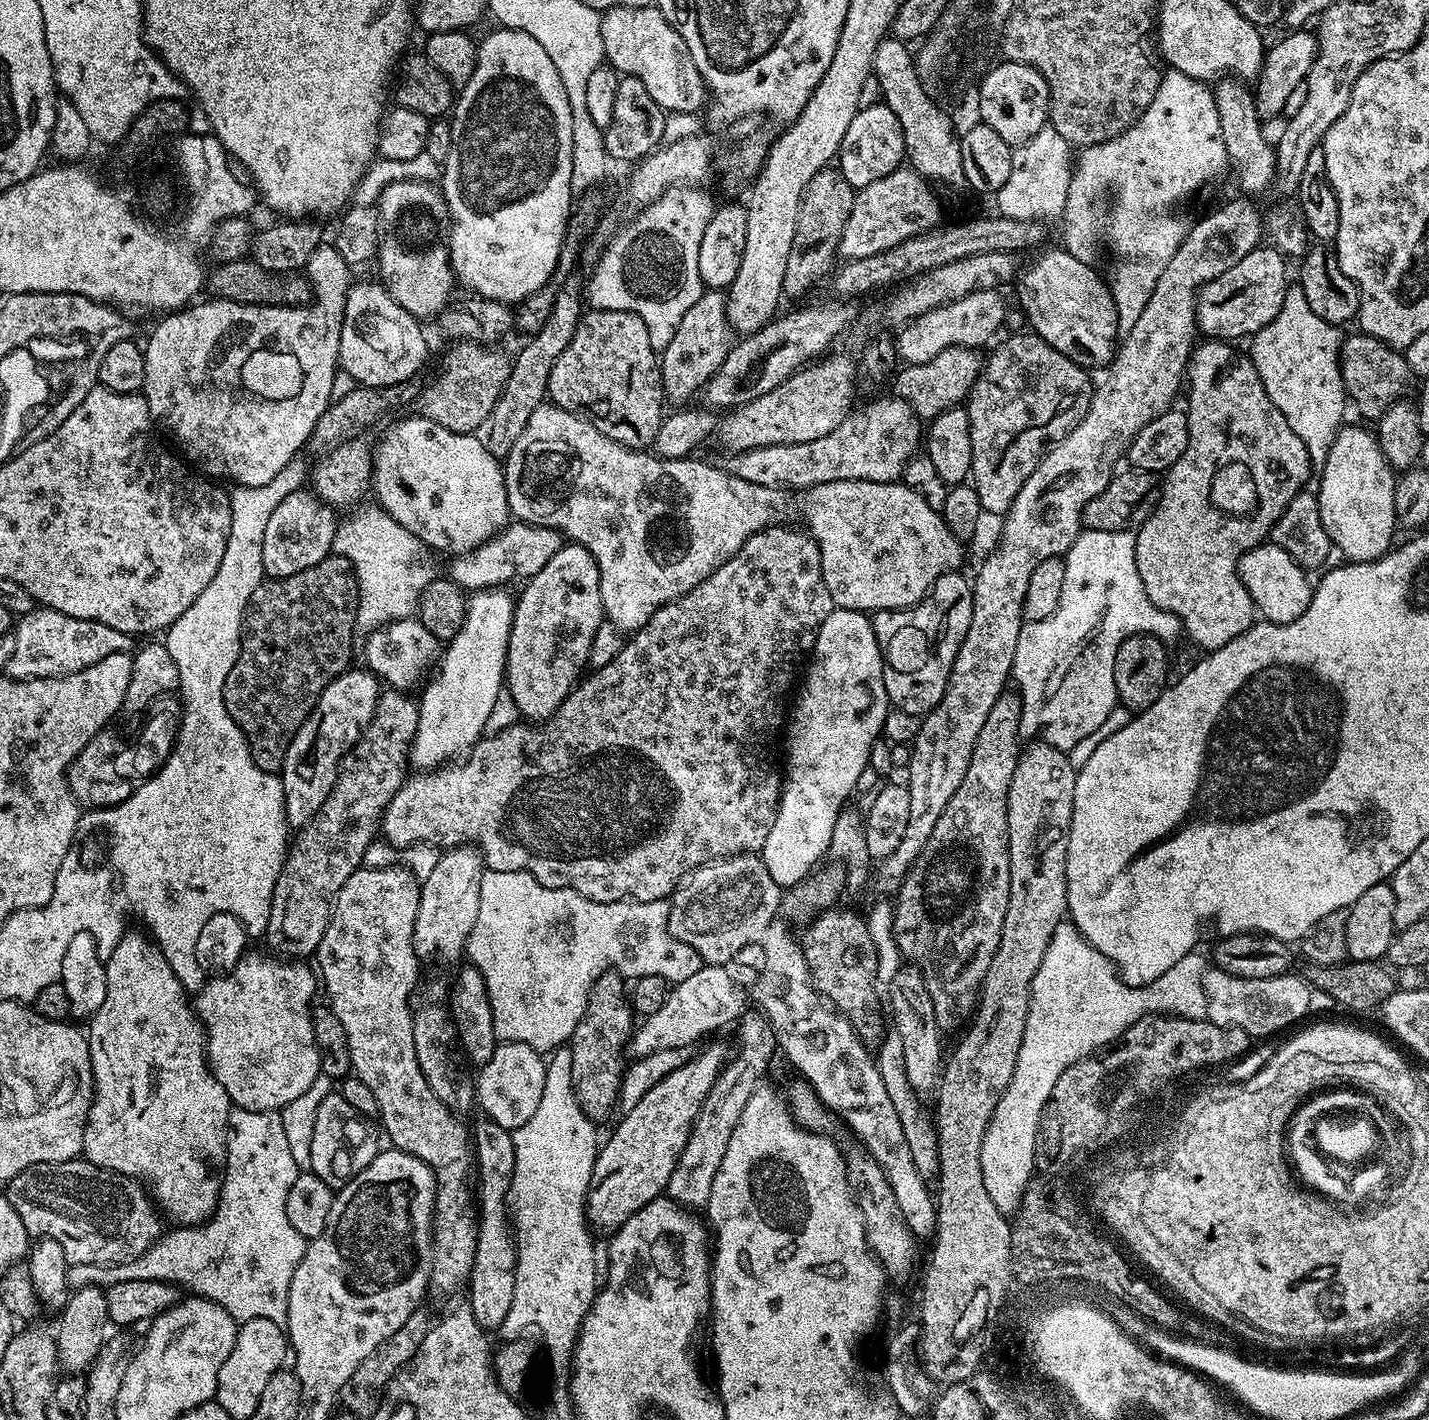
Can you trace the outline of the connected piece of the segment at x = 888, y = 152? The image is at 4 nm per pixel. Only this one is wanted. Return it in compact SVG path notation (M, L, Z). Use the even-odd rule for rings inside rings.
M881 102L861 108L854 114L854 122L850 122L850 127L846 129L846 138L842 138L838 153L838 167L846 178L846 182L850 182L852 189L859 190L870 186L870 182L878 182L878 178L886 178L886 174L901 167L904 159L904 131L900 129L894 110L890 110L887 104Z

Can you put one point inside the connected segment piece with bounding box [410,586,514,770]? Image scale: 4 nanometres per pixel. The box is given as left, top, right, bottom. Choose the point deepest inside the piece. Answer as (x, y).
(453, 711)

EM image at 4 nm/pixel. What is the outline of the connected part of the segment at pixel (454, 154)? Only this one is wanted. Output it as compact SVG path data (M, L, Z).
M505 28L495 29L483 41L479 41L476 49L476 65L474 74L470 74L470 82L466 82L459 89L454 100L454 107L450 113L452 125L452 145L450 154L442 166L442 191L444 200L452 215L452 230L448 233L448 253L452 259L452 271L456 273L457 281L465 284L469 293L484 300L496 300L499 304L509 306L519 305L530 294L534 294L551 280L558 254L562 250L564 231L568 225L568 215L574 207L574 193L572 191L572 155L574 154L574 126L570 114L570 102L566 98L566 90L562 86L562 78L558 78L558 69L554 62L550 62L550 54L542 50L542 45L536 39L530 38L522 30Z

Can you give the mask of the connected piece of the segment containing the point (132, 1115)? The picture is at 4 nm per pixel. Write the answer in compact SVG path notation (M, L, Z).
M125 931L118 946L114 946L114 954L110 954L110 958L105 963L106 998L86 1024L86 1039L92 1063L93 1093L92 1105L88 1111L88 1121L84 1131L82 1156L89 1164L95 1164L97 1168L106 1168L110 1172L130 1176L133 1180L143 1182L153 1201L158 1205L159 1211L165 1212L173 1220L173 1225L195 1226L204 1223L216 1213L216 1203L220 1200L220 1187L224 1181L224 1163L228 1160L230 1101L224 1087L212 1077L212 1069L208 1066L206 1055L206 1029L201 1024L195 1007L190 1003L189 993L185 992L184 987L178 982L170 962L166 962L162 950L156 945L151 935L145 934L143 931L140 931L141 933L132 931Z

